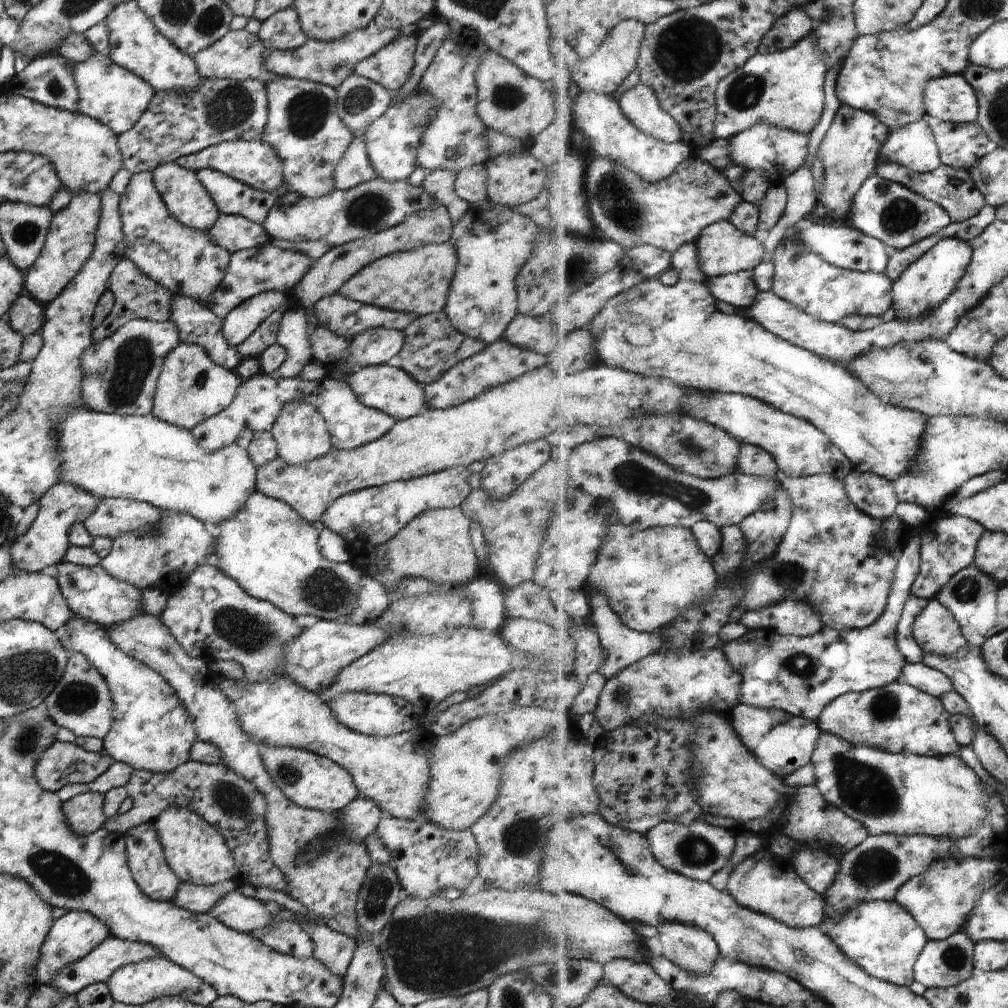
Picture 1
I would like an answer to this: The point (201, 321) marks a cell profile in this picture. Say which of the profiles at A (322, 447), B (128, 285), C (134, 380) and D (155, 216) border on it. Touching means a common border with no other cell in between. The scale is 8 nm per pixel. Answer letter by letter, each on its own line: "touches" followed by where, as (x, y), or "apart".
A: apart
B: touches (169, 306)
C: touches (175, 328)
D: touches (189, 297)

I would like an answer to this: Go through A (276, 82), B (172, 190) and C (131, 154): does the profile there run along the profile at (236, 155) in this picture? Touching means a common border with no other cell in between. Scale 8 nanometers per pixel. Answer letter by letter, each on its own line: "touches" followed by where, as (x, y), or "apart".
A: touches (274, 155)
B: touches (183, 167)
C: touches (214, 144)

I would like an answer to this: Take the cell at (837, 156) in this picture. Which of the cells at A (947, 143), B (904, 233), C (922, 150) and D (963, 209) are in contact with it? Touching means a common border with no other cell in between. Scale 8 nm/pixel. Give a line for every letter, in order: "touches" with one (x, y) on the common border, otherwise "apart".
A: apart
B: touches (855, 196)
C: touches (883, 145)
D: touches (876, 167)

